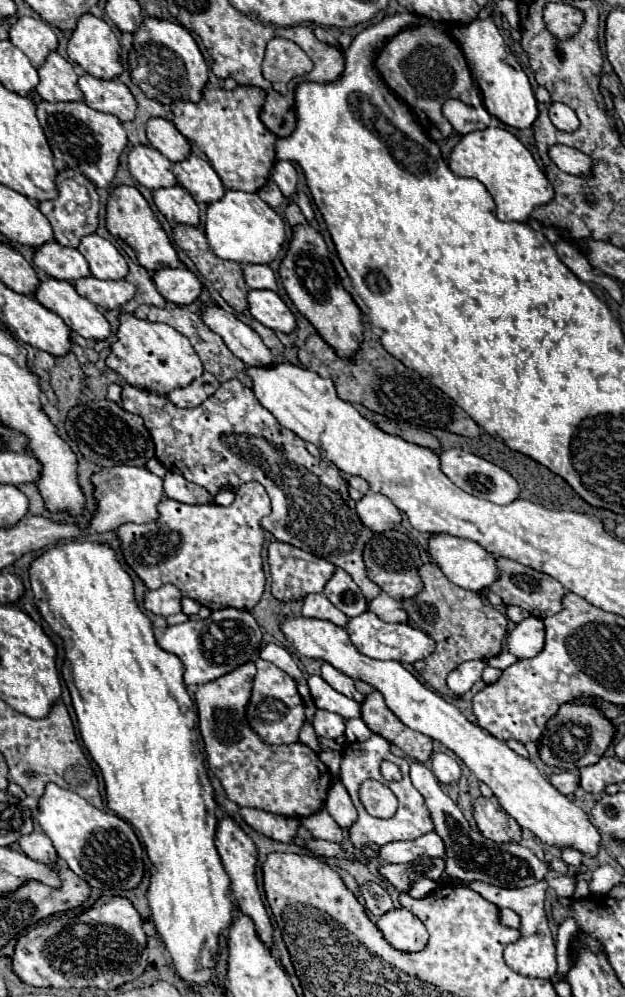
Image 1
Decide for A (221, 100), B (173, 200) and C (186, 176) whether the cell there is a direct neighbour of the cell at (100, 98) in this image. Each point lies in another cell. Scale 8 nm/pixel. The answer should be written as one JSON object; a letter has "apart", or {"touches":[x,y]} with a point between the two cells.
{"A":"apart","B":"apart","C":"apart"}

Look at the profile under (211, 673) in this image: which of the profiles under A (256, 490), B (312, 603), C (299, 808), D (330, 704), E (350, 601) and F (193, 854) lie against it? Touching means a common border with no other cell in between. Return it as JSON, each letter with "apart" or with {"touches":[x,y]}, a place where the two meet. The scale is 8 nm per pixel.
{"A":{"touches":[231,607]},"B":"apart","C":{"touches":[224,675]},"D":"apart","E":"apart","F":{"touches":[178,657]}}

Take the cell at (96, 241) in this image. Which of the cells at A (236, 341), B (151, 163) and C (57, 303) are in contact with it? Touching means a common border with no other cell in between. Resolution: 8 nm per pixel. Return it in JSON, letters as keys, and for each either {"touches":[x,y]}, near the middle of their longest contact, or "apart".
{"A":"apart","B":"apart","C":"apart"}

